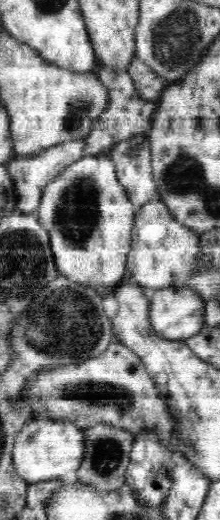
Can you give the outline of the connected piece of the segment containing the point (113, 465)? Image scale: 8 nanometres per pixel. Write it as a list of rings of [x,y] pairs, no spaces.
[[[98,424],[82,429],[84,433],[84,456],[77,470],[77,480],[92,485],[99,491],[114,491],[126,486],[126,470],[134,437],[126,430],[111,424]]]

